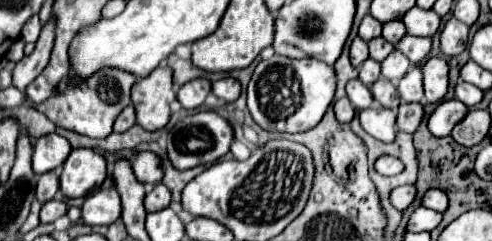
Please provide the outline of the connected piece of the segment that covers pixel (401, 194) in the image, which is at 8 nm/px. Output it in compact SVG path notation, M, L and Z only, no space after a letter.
M399 186L399 188L393 188L389 194L391 204L401 212L413 202L413 198L415 198L415 186Z

